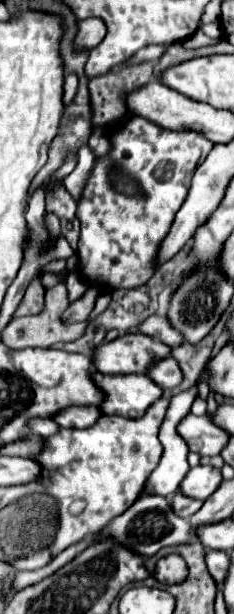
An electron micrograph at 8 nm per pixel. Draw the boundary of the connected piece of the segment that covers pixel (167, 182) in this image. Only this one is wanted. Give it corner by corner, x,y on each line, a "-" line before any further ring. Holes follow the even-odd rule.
133,116
127,124
119,126
111,134
111,144
113,150
109,156
99,158
87,184
83,190
83,198
77,206
77,218
81,220
81,238
77,246
77,256
79,256
79,276
89,284
99,284
99,288
137,288
143,286
153,272
157,270
157,254
163,238
169,234
171,224
175,220
175,212
181,208
187,188
191,182
191,176
199,162
209,154
213,144
203,138
197,132
175,132
175,130
165,130
157,126
155,122
149,122
141,116
-
119,164
119,170
123,170
127,176
135,178
139,186
145,192
145,198
129,198
113,190
109,184
109,166

